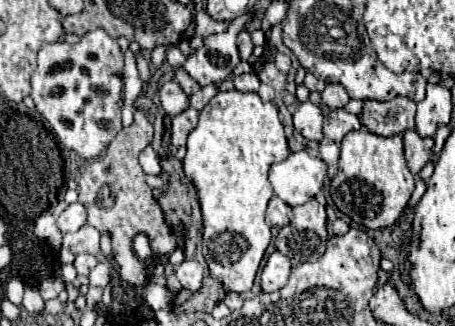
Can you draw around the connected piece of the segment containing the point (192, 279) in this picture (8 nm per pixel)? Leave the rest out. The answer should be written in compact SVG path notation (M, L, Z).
M184 260L180 266L176 266L176 276L180 284L192 292L202 286L202 274L202 266L196 260Z

